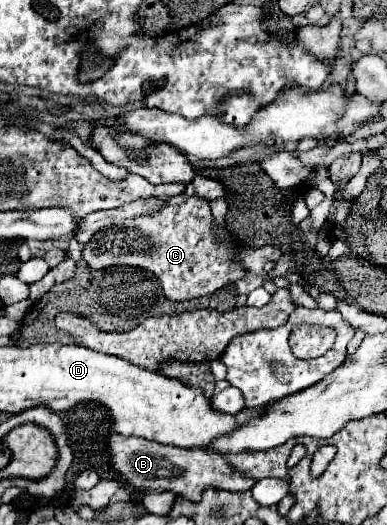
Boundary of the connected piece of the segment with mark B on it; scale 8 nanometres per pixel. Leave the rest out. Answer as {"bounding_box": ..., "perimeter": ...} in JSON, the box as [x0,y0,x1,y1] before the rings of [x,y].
{"bounding_box":[107,434,257,502],"perimeter":[[[109,434],[107,438],[107,452],[111,454],[115,470],[135,488],[141,490],[169,490],[179,496],[185,496],[193,502],[201,498],[201,492],[207,486],[223,488],[229,492],[245,492],[253,488],[253,482],[257,482],[251,476],[245,476],[243,472],[237,472],[227,460],[219,454],[205,452],[201,448],[173,448],[159,442],[151,442],[145,438],[125,438],[121,434]]]}

